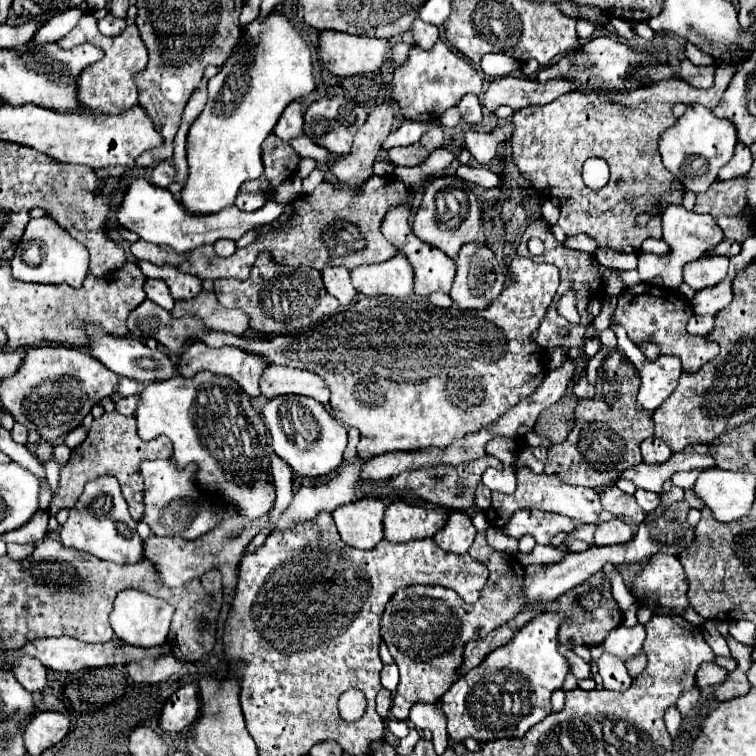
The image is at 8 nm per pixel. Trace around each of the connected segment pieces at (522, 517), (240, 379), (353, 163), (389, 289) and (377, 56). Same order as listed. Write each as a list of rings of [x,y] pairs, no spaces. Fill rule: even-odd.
[[[519,511],[511,517],[511,521],[505,527],[505,533],[509,537],[523,537],[533,535],[539,545],[549,545],[549,541],[561,533],[561,531],[573,531],[575,523],[557,513],[541,513],[541,511]]]
[[[197,341],[183,351],[177,365],[181,377],[195,377],[195,373],[207,369],[211,373],[233,377],[249,397],[259,397],[259,377],[267,367],[267,361],[237,347],[209,349]]]
[[[381,105],[373,113],[369,113],[365,125],[359,129],[359,133],[355,133],[355,141],[353,141],[351,153],[347,157],[337,157],[333,161],[333,165],[331,165],[331,169],[329,169],[331,173],[335,173],[335,177],[339,177],[339,181],[343,181],[343,187],[335,185],[335,189],[345,189],[345,187],[351,187],[351,185],[365,183],[373,175],[375,157],[379,155],[381,143],[383,143],[383,139],[389,135],[389,131],[393,127],[393,117],[395,117],[395,111],[393,111],[391,105]]]
[[[401,255],[379,263],[363,265],[351,271],[351,281],[361,295],[379,297],[411,297],[413,295],[413,269],[409,261]]]
[[[339,31],[319,33],[319,61],[337,77],[377,71],[387,61],[389,53],[391,43],[385,39],[347,35]]]

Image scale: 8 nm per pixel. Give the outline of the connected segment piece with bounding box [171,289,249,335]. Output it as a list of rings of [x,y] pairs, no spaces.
[[[205,289],[189,301],[175,301],[171,315],[173,317],[197,315],[199,319],[205,321],[209,329],[229,331],[235,335],[243,335],[249,327],[249,319],[241,309],[225,309],[223,305],[219,305],[215,293]]]

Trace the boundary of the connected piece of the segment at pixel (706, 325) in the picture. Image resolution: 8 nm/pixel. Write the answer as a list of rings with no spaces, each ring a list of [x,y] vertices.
[[[693,315],[687,323],[687,333],[691,333],[691,335],[707,335],[711,329],[713,329],[713,317],[711,315],[703,315],[703,317]]]

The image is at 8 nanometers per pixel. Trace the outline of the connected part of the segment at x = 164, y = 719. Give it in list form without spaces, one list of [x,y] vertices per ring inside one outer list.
[[[187,683],[179,687],[163,705],[159,715],[159,727],[167,733],[179,733],[199,717],[197,685]]]

